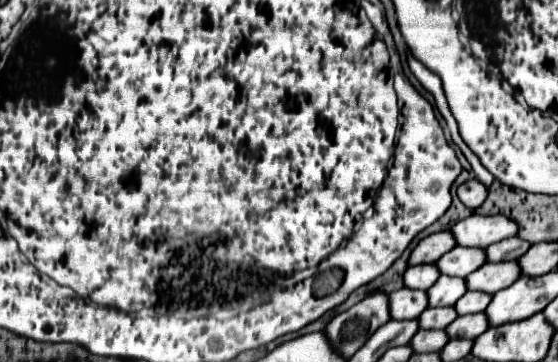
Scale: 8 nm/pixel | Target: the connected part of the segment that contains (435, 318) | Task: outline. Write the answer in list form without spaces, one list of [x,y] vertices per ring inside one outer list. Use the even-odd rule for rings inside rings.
[[[438,307],[438,309],[426,309],[418,317],[420,329],[446,329],[450,321],[454,321],[458,315],[454,307]]]

